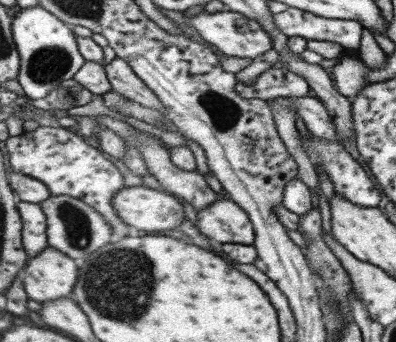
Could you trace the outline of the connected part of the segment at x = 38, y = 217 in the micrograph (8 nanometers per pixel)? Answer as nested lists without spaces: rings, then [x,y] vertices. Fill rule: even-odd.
[[[17,201],[16,206],[21,218],[22,246],[28,257],[33,257],[48,247],[45,214],[38,203]]]

